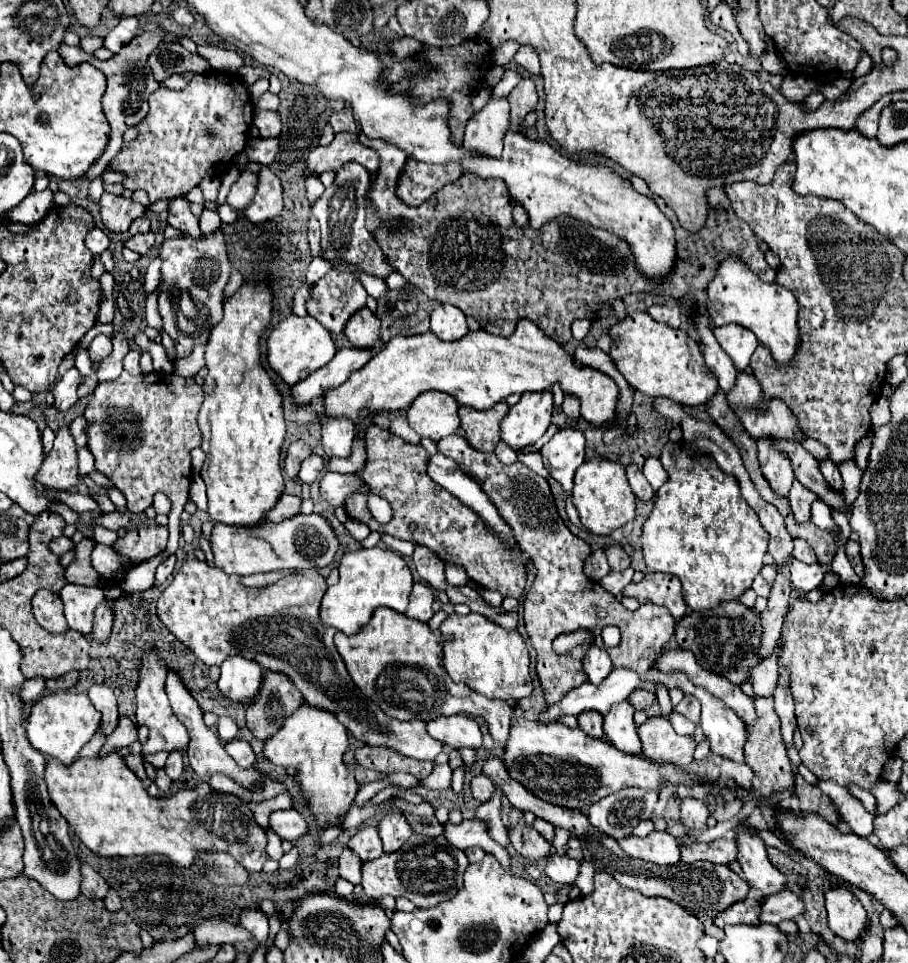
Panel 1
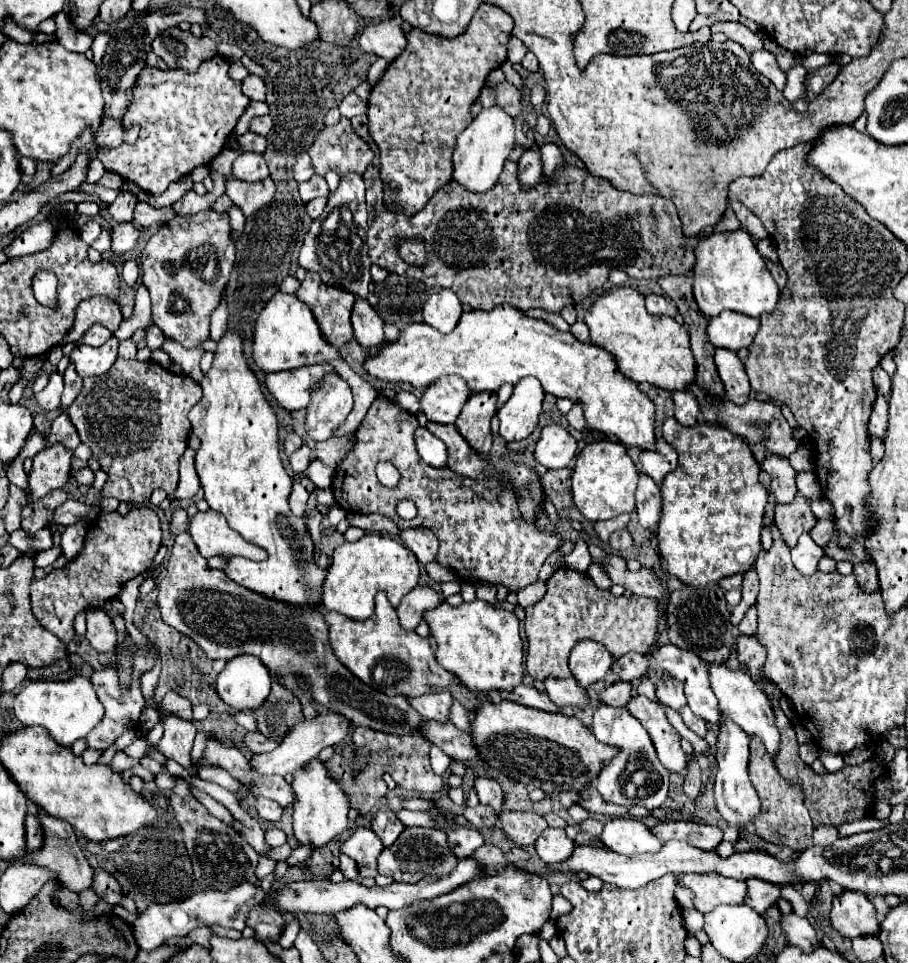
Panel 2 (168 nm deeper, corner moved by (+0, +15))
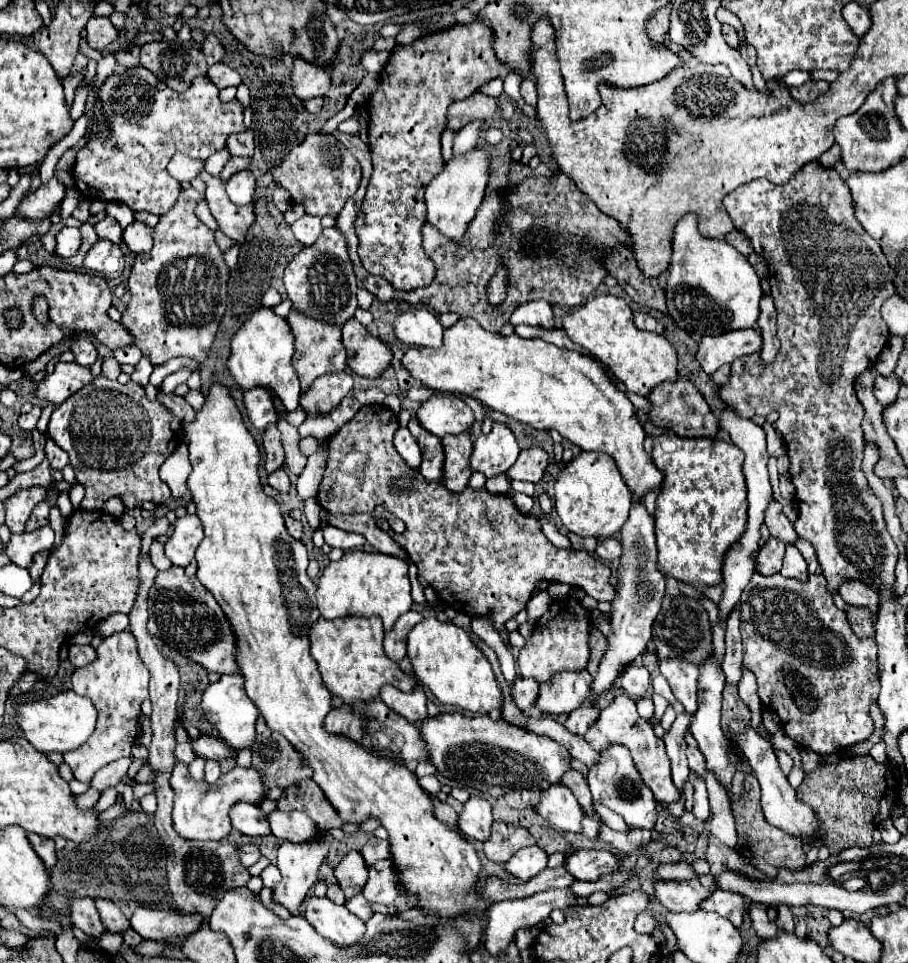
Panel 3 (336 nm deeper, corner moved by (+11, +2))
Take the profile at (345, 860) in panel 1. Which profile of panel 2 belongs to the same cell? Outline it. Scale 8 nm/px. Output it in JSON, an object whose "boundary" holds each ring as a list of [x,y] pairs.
{"boundary":[[[341,854],[341,866],[339,866],[339,870],[343,872],[345,880],[357,880],[357,878],[359,878],[359,870],[357,870],[355,860],[351,860],[351,858],[345,856],[345,854]]]}

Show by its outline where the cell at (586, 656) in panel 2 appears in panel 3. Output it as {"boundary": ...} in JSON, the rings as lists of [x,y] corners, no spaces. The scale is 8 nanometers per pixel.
{"boundary":[[[564,671],[550,681],[540,683],[540,697],[536,707],[544,713],[570,713],[578,709],[592,695],[592,675],[588,671]]]}

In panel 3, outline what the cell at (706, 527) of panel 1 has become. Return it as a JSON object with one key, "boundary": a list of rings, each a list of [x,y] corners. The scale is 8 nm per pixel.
{"boundary":[[[664,433],[654,439],[652,459],[656,467],[664,473],[654,513],[660,573],[688,585],[720,585],[726,553],[734,543],[740,541],[748,523],[746,481],[742,473],[744,453],[734,443],[730,445],[722,439],[684,439]]]}

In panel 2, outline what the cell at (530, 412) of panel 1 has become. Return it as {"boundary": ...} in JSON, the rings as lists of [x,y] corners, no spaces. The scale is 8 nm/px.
{"boundary":[[[521,380],[507,404],[497,412],[499,436],[505,442],[525,440],[537,426],[543,402],[543,390],[537,380]]]}

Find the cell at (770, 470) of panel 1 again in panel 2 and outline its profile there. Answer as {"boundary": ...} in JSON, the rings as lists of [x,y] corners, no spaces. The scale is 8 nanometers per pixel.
{"boundary":[[[767,456],[767,460],[761,464],[761,468],[769,474],[769,492],[773,494],[777,504],[789,504],[793,502],[797,488],[795,488],[795,470],[791,468],[787,458],[781,456]]]}

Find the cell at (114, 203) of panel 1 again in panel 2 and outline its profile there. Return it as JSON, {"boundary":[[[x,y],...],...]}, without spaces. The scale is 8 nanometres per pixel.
{"boundary":[[[121,192],[113,204],[109,204],[109,214],[115,222],[133,222],[133,210],[135,210],[137,198],[131,192]]]}

